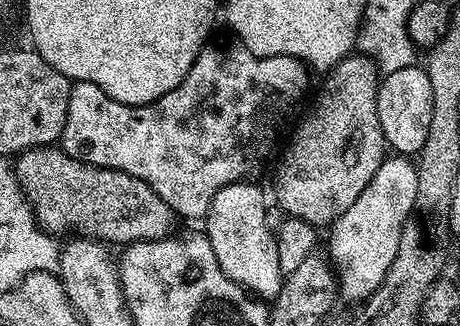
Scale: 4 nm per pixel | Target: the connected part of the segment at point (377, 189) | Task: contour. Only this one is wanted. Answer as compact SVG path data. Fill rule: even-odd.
M398 153L384 158L382 165L373 173L373 181L365 185L365 193L345 209L340 219L330 224L331 241L329 243L330 262L337 276L337 291L354 305L362 304L385 281L385 273L389 273L389 265L393 265L393 257L397 257L397 245L401 242L401 229L411 215L413 201L417 197L417 166L410 158Z

